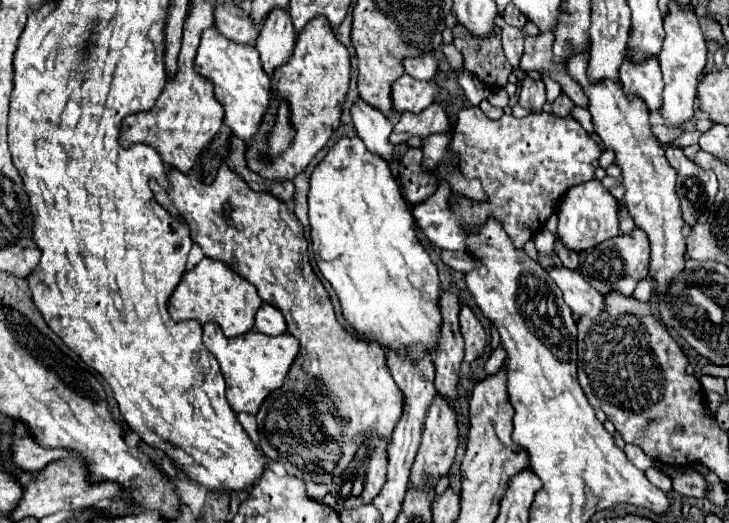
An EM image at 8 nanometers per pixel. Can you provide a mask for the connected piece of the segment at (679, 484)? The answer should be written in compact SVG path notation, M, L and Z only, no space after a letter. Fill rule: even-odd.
M656 462L656 468L666 472L666 474L672 474L672 488L674 488L674 492L678 492L682 496L692 496L692 498L704 498L706 496L706 482L700 476L700 472L708 472L706 466L698 466L696 468L698 472L692 472L692 474L686 474L680 468L662 466L658 462Z

